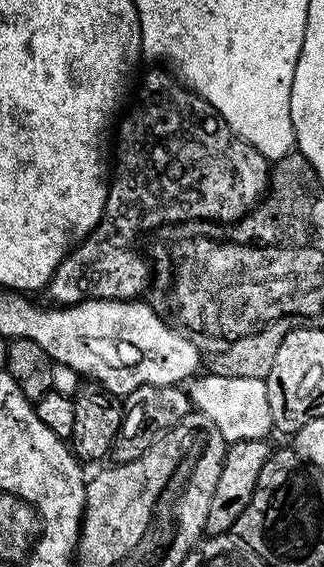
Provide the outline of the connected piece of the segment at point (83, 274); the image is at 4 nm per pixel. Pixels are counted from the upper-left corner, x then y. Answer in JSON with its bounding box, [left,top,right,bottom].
[44,67,271,306]

